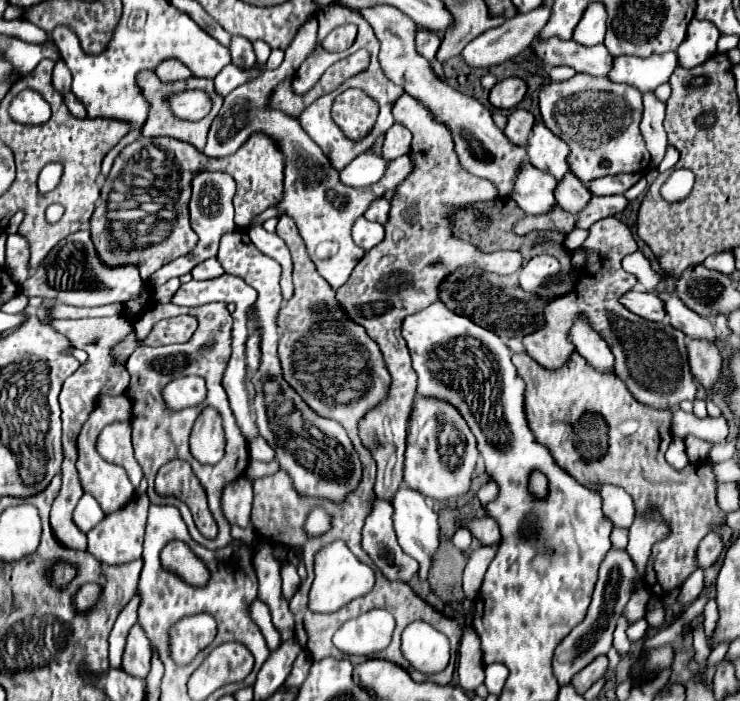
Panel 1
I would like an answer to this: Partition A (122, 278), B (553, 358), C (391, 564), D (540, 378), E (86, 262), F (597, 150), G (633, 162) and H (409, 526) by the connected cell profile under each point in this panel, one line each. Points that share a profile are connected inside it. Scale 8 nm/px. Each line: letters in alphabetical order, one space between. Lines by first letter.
A E
B
C
D
F G
H

